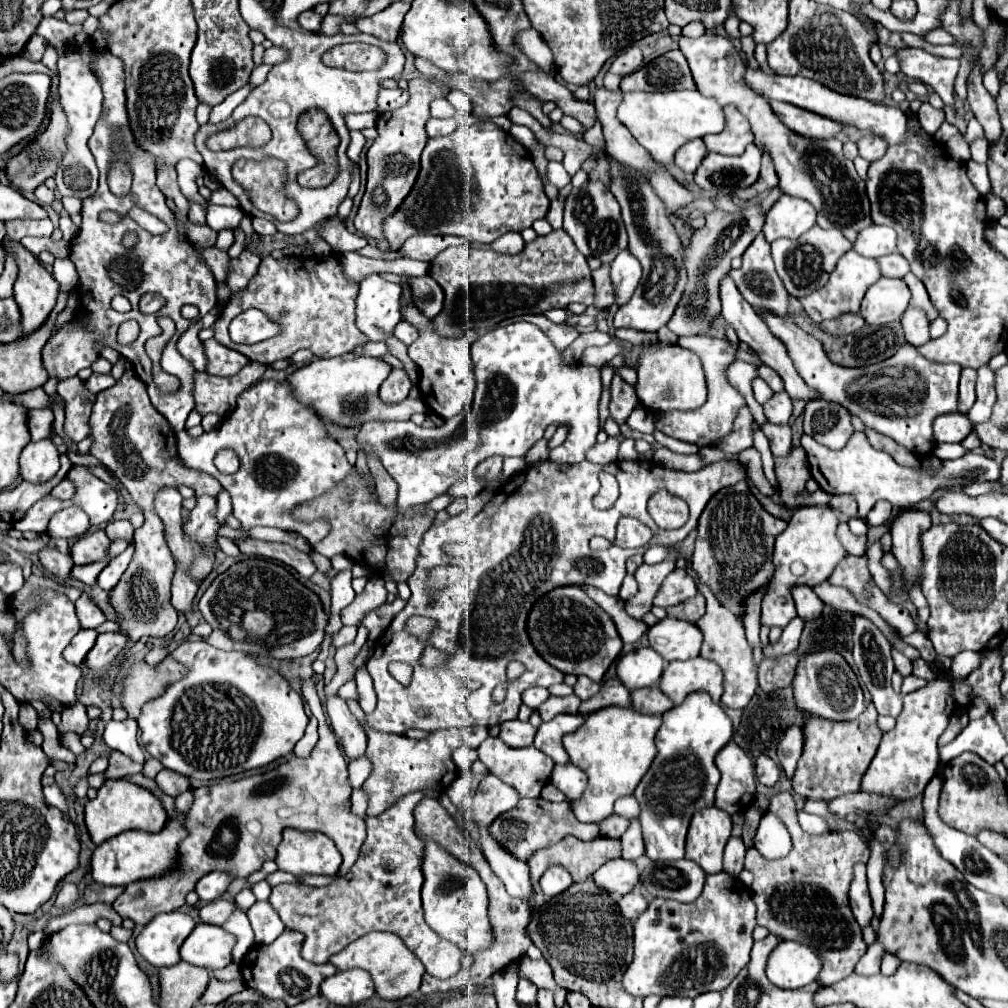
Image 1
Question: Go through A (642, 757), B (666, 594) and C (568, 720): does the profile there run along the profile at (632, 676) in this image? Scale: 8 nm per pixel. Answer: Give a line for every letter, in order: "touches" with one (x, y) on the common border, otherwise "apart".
A: apart
B: apart
C: apart

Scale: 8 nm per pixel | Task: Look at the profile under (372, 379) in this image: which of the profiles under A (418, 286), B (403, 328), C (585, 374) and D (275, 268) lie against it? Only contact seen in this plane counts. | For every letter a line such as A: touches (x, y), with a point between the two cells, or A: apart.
A: apart
B: apart
C: touches (384, 420)
D: touches (334, 356)

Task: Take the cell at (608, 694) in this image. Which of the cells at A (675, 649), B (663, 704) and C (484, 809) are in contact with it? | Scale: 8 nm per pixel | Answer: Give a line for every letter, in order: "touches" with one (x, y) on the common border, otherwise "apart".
A: apart
B: touches (631, 699)
C: apart

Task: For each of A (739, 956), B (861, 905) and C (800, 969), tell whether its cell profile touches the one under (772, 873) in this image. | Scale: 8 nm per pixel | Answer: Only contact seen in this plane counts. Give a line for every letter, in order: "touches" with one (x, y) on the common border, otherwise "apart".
A: touches (754, 903)
B: touches (848, 892)
C: touches (810, 949)

